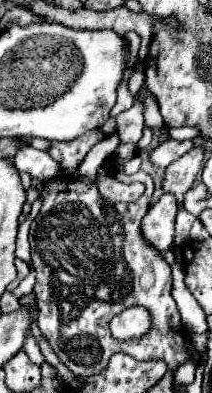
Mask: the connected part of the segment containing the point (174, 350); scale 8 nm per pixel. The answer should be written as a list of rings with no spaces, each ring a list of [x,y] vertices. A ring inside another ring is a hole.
[[[142,170],[132,176],[124,172],[116,172],[114,176],[122,182],[144,182],[146,192],[132,204],[110,204],[100,198],[96,186],[84,186],[76,176],[60,176],[50,182],[50,190],[44,194],[42,210],[30,226],[32,264],[36,270],[34,294],[38,302],[38,328],[48,338],[52,350],[58,350],[58,358],[74,374],[94,376],[102,372],[110,356],[116,352],[124,352],[136,360],[164,358],[168,368],[176,370],[186,360],[184,348],[188,344],[188,338],[184,336],[186,332],[182,330],[180,312],[172,298],[172,272],[164,258],[154,258],[154,250],[150,250],[150,246],[146,246],[146,242],[142,242],[142,236],[138,234],[140,220],[150,206],[154,182],[150,174]],[[130,306],[148,308],[154,326],[142,338],[134,338],[130,342],[114,340],[108,324],[116,314],[124,312]]]

